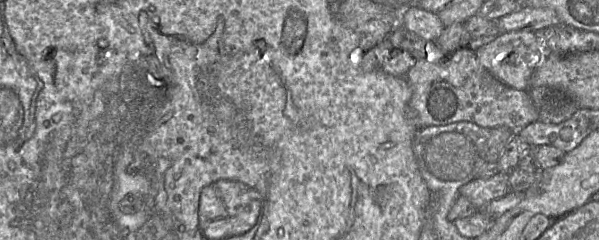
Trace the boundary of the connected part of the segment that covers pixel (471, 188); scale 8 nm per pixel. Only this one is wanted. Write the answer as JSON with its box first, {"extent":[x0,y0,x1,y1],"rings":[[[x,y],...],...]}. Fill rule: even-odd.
{"extent":[459,172,510,210],"rings":[[[497,172],[491,177],[476,178],[459,189],[459,196],[465,196],[478,210],[490,201],[506,195],[510,191],[509,172]]]}

